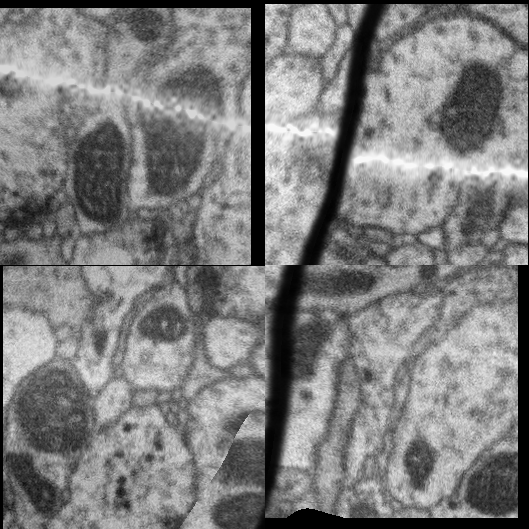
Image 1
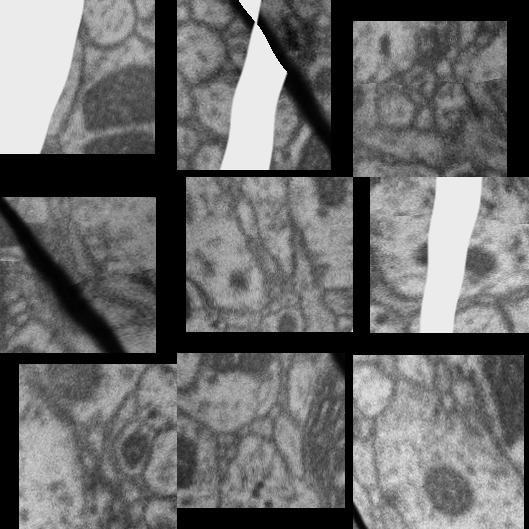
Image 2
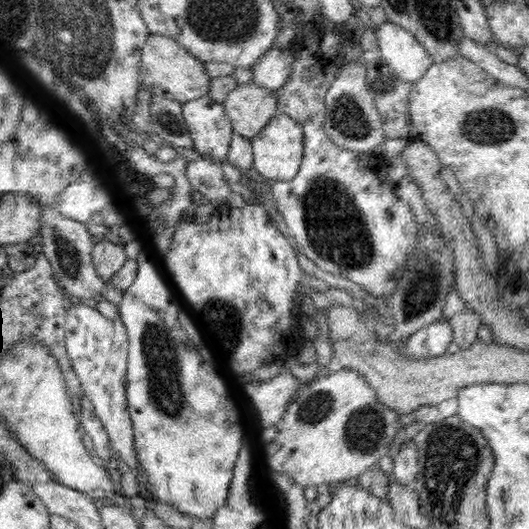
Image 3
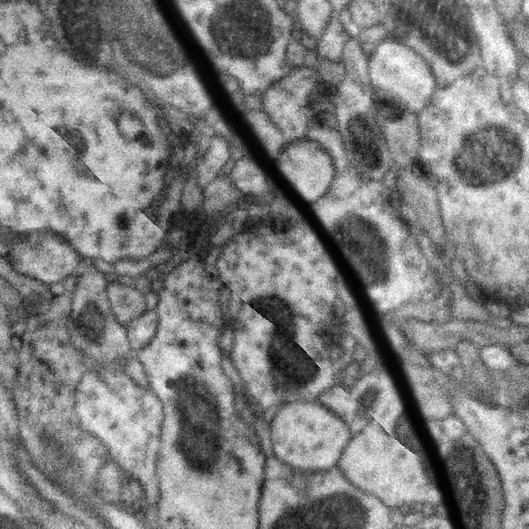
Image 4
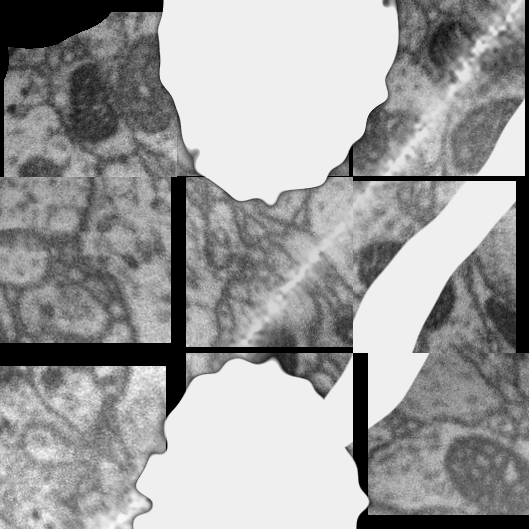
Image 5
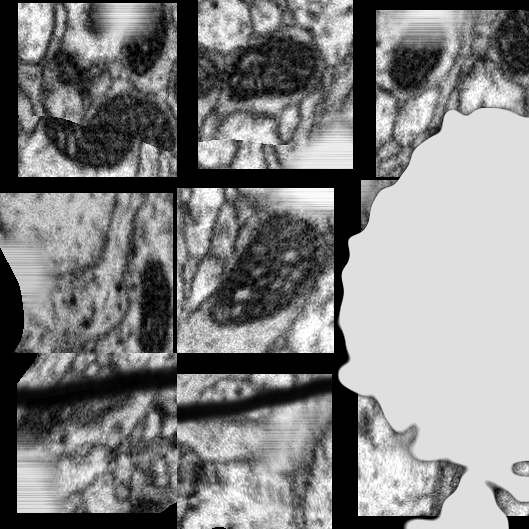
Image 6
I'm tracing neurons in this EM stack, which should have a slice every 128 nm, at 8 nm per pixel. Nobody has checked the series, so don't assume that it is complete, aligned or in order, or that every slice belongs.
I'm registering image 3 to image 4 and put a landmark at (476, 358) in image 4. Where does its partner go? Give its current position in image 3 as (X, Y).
(476, 346)

